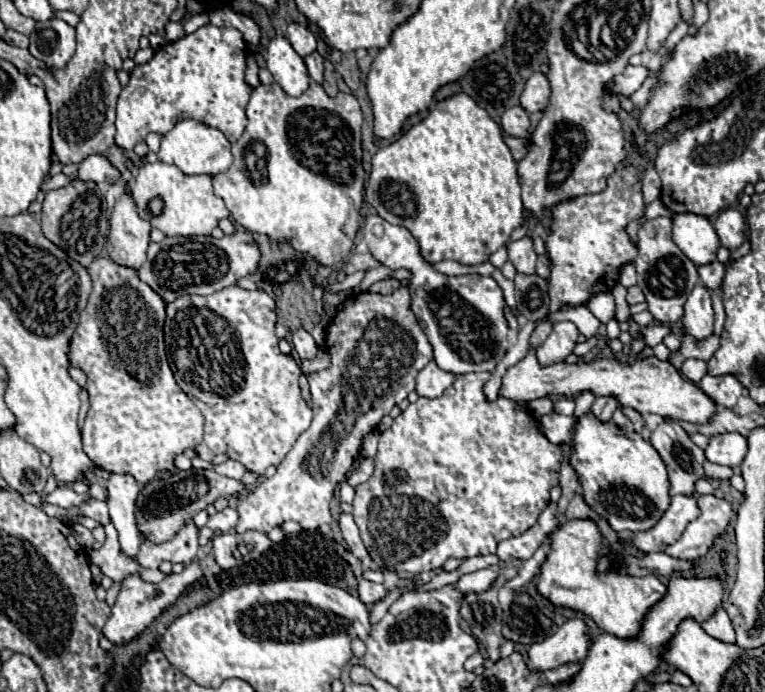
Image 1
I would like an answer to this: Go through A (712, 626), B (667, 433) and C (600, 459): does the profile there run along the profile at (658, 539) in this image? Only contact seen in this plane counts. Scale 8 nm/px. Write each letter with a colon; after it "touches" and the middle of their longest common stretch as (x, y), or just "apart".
A: apart
B: touches (682, 494)
C: touches (658, 520)

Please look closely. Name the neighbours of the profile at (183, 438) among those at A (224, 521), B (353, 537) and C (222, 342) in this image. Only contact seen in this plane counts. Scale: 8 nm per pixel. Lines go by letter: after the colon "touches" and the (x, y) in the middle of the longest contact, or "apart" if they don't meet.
A: apart
B: apart
C: touches (177, 382)

